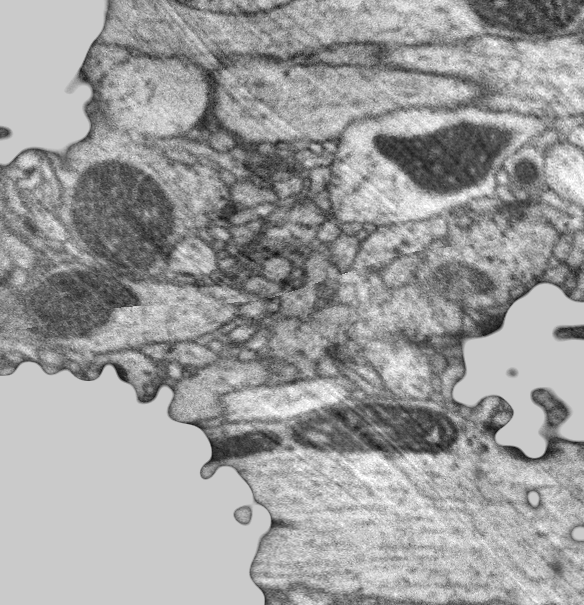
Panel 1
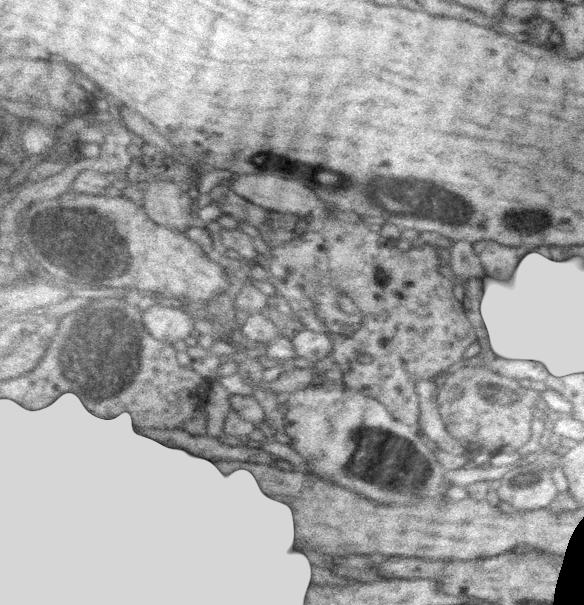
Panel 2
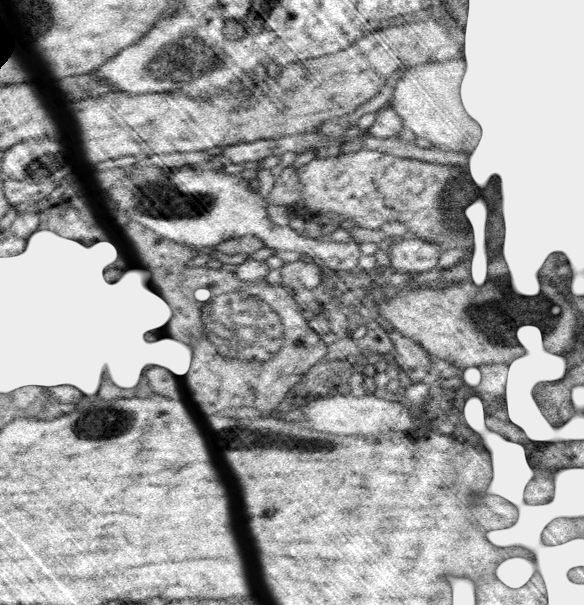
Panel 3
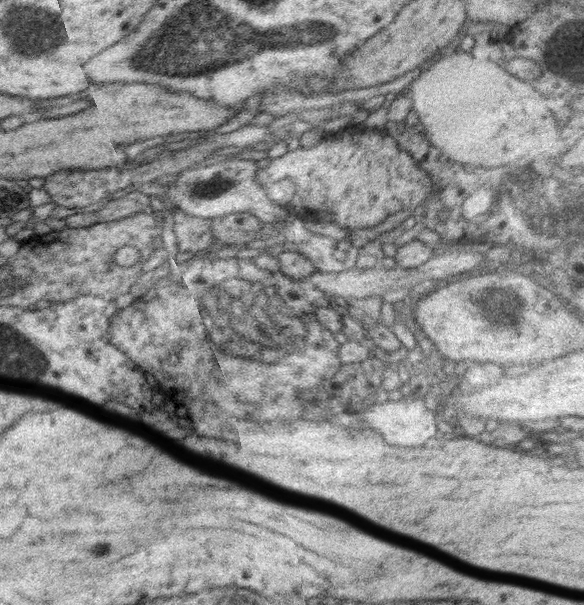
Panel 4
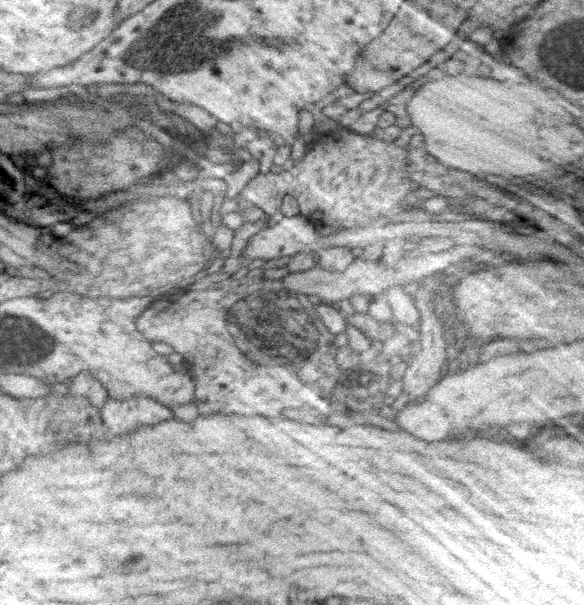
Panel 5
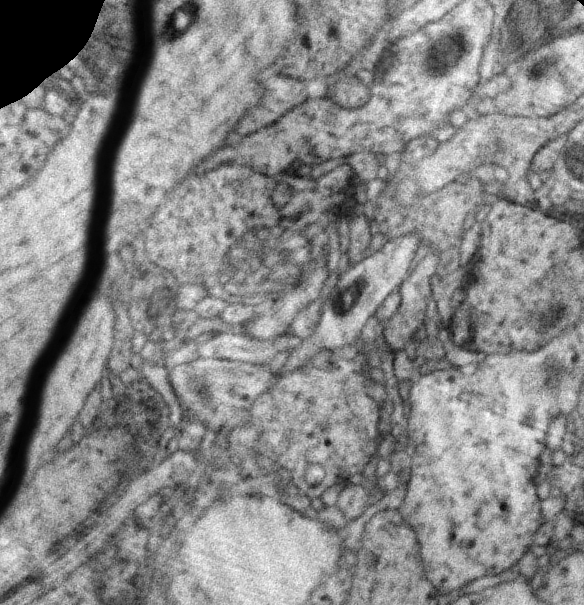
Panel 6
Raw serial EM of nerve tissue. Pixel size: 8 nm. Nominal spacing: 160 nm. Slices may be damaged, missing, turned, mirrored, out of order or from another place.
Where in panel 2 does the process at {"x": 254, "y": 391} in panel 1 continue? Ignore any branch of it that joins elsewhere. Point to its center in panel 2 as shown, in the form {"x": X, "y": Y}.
{"x": 275, "y": 193}

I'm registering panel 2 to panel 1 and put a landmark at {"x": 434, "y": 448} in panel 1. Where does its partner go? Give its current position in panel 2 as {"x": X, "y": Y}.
{"x": 466, "y": 194}

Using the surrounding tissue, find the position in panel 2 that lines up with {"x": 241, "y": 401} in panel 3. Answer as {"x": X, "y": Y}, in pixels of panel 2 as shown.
{"x": 340, "y": 221}

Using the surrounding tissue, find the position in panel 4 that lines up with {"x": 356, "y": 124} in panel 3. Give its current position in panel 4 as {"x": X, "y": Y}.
{"x": 373, "y": 109}

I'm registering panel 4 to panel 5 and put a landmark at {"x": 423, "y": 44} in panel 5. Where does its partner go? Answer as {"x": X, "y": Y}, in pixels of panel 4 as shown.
{"x": 443, "y": 27}

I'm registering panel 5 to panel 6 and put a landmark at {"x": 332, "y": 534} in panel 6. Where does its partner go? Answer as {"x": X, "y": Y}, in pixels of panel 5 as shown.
{"x": 423, "y": 109}

